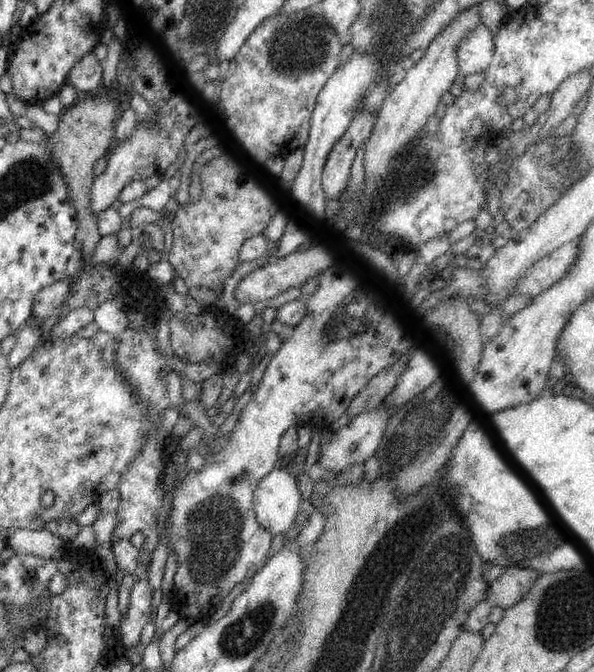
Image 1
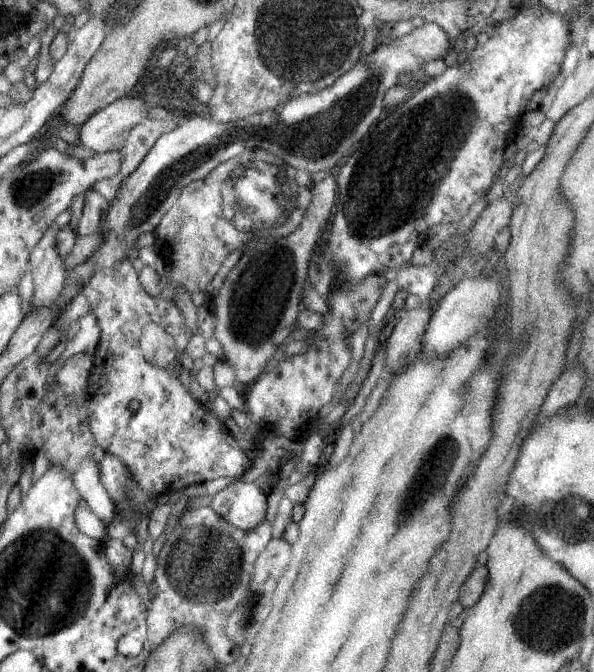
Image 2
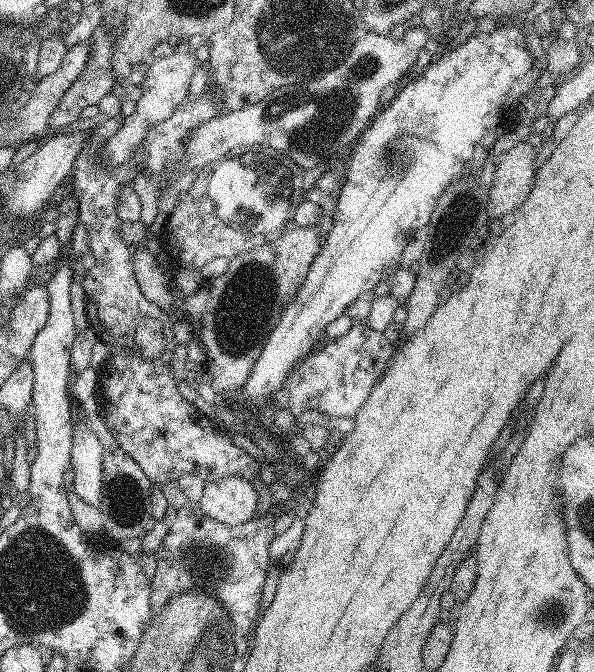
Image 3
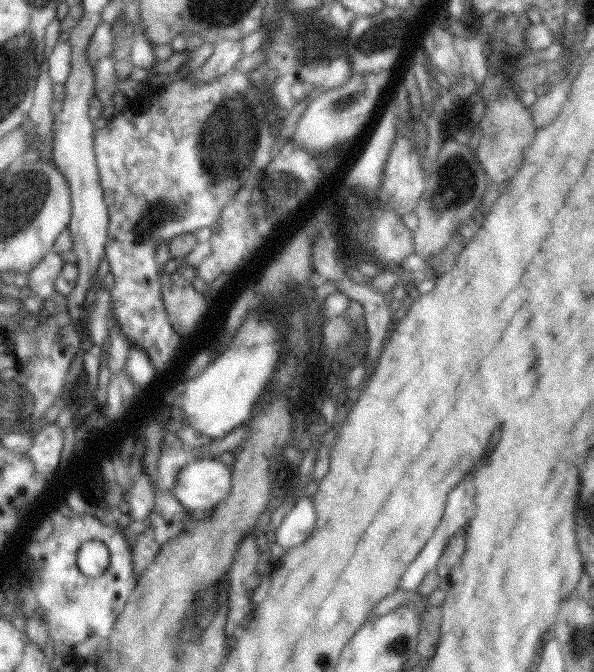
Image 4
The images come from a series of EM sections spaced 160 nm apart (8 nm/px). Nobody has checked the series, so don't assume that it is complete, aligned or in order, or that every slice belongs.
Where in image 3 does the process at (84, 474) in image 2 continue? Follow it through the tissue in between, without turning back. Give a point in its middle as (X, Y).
(86, 450)

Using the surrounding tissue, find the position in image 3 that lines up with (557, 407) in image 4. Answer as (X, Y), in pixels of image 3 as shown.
(568, 415)

